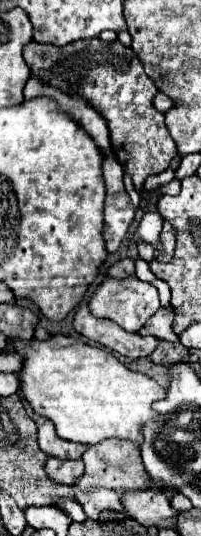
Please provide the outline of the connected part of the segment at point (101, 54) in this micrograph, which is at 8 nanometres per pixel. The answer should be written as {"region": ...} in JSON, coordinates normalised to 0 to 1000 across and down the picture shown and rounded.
{"region":[[[498,69],[368,76],[318,88],[239,80],[199,84],[159,76],[119,88],[119,114],[169,147],[279,162],[348,181],[398,181],[527,222],[557,282],[607,304],[617,319],[647,326],[687,360],[706,360],[706,345],[736,326],[846,312],[856,297],[886,289],[876,267],[846,259],[846,248],[816,233],[816,215],[756,196],[786,166],[716,136],[706,114],[647,88],[617,88],[597,76],[527,80]]]}

